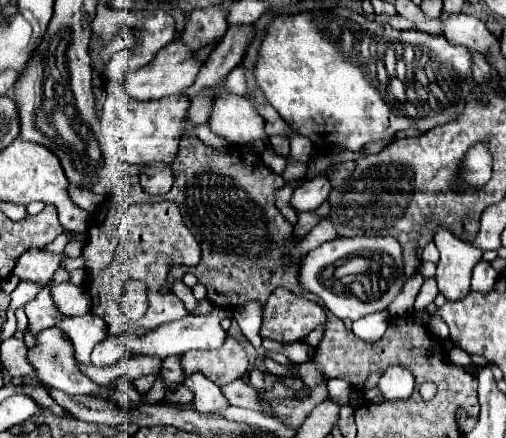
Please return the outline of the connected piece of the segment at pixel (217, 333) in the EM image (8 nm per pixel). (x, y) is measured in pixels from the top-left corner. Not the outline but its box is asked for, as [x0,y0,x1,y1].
[91,309,231,365]

